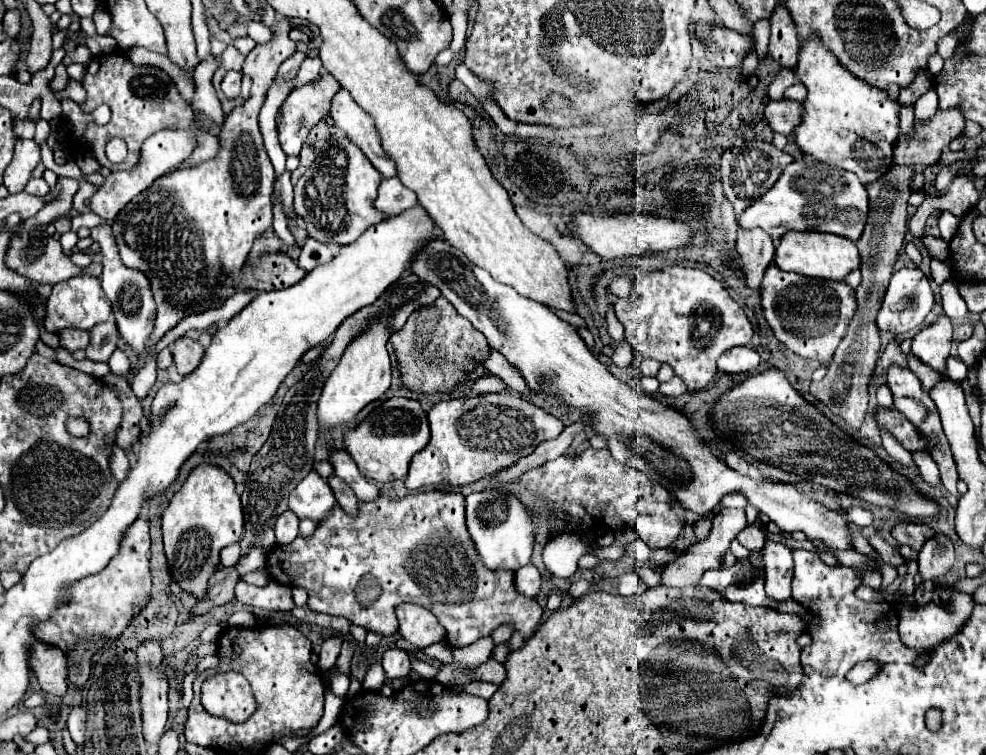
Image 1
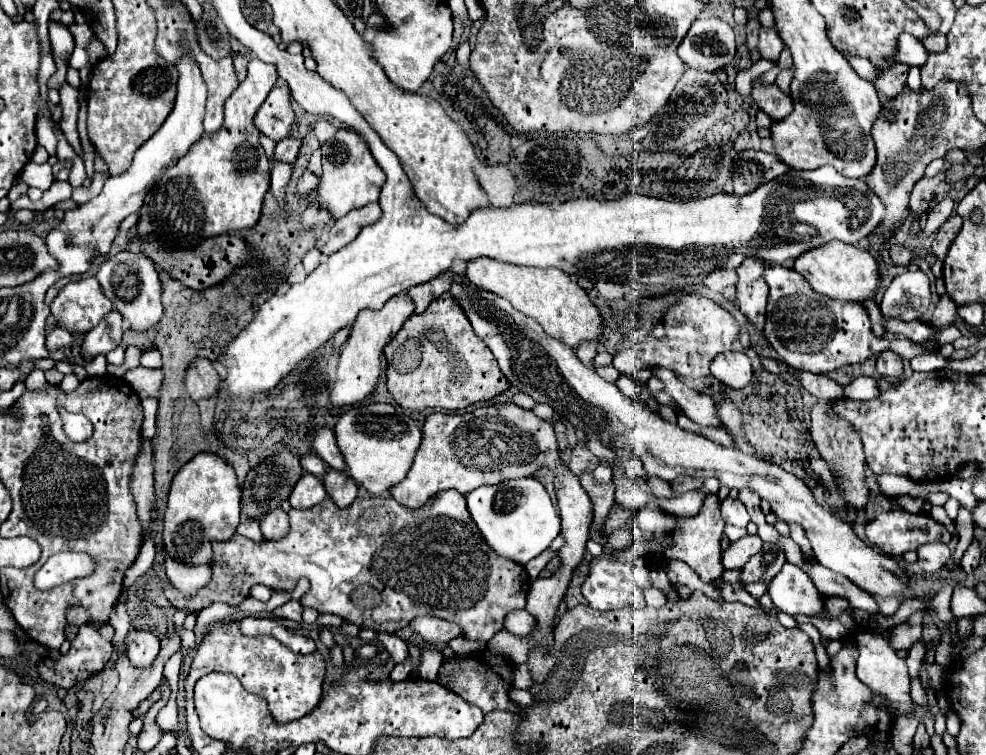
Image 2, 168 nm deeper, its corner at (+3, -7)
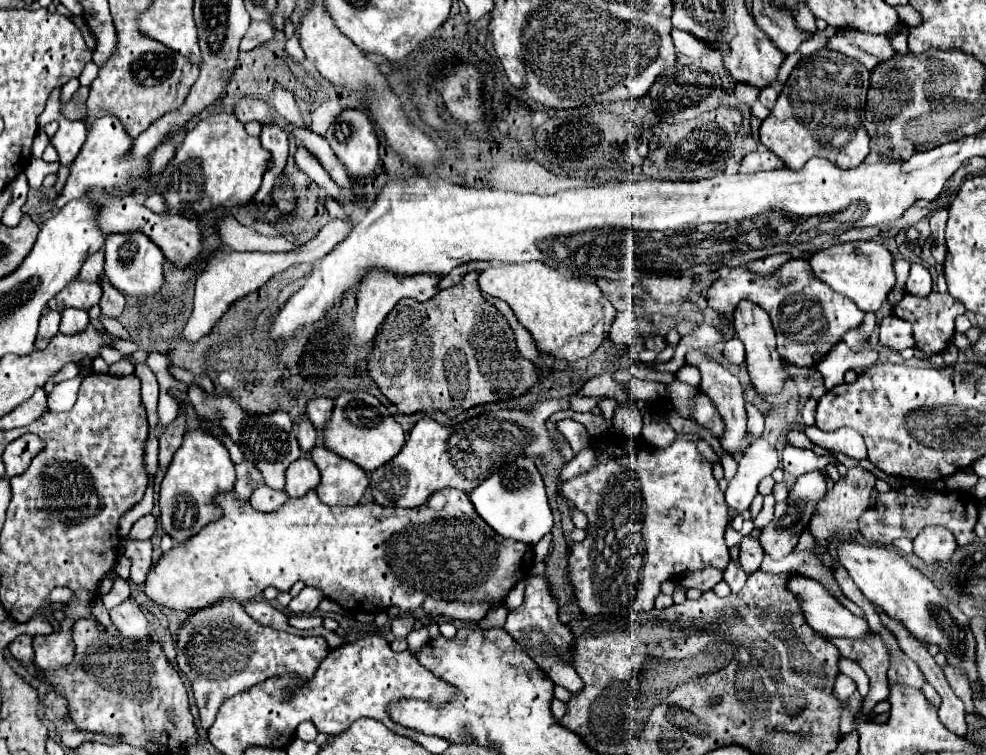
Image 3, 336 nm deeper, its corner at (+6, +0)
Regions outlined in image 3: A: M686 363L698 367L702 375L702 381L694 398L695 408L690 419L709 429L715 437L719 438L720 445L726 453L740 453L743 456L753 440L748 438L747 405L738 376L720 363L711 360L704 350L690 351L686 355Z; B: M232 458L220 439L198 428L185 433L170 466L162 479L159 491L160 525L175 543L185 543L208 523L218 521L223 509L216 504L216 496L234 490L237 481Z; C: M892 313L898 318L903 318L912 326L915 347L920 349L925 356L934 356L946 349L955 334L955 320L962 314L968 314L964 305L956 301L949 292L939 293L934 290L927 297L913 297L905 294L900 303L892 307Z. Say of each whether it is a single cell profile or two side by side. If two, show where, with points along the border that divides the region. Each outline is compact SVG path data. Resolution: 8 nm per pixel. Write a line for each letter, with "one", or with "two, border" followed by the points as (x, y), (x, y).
A: two, border (698, 391), (700, 390), (710, 400), (721, 419), (723, 431), (719, 438)
B: one
C: one

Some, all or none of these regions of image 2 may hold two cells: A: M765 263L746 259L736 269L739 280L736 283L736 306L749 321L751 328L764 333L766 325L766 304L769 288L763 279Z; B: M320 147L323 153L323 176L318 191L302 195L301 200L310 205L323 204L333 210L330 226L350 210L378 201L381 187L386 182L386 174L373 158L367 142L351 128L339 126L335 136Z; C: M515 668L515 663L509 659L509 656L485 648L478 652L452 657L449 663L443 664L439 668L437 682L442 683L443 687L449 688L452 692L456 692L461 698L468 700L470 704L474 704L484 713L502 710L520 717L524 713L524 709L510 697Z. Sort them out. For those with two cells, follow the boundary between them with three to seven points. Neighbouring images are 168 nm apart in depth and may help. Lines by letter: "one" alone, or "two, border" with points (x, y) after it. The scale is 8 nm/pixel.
A: one
B: one
C: one

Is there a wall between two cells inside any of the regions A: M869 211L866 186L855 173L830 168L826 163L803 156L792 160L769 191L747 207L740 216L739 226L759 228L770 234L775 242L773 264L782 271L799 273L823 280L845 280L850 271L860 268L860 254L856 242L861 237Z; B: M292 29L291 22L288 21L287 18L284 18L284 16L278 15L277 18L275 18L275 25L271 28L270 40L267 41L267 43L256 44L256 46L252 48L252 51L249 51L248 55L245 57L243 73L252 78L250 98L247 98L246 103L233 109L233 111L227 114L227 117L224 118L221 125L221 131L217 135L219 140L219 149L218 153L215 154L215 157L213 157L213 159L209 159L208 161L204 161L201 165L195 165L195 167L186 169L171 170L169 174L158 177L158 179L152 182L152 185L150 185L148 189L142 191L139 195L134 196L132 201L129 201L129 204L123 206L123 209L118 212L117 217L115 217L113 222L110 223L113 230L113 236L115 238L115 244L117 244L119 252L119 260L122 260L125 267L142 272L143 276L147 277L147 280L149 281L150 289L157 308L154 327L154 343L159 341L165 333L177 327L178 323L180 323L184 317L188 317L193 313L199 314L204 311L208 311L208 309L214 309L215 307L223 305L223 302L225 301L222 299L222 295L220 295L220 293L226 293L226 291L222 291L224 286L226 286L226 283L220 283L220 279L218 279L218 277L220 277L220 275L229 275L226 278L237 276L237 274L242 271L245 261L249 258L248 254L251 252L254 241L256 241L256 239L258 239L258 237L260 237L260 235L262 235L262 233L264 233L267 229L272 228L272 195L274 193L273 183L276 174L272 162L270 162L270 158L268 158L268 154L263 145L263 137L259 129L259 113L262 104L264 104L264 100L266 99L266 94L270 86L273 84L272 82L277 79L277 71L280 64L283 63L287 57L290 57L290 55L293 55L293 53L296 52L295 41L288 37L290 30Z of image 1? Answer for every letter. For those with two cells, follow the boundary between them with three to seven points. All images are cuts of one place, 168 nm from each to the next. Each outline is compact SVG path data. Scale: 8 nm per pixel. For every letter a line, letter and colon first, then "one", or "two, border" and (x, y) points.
A: two, border (775, 242), (788, 230), (816, 230), (845, 236), (855, 244)
B: one

